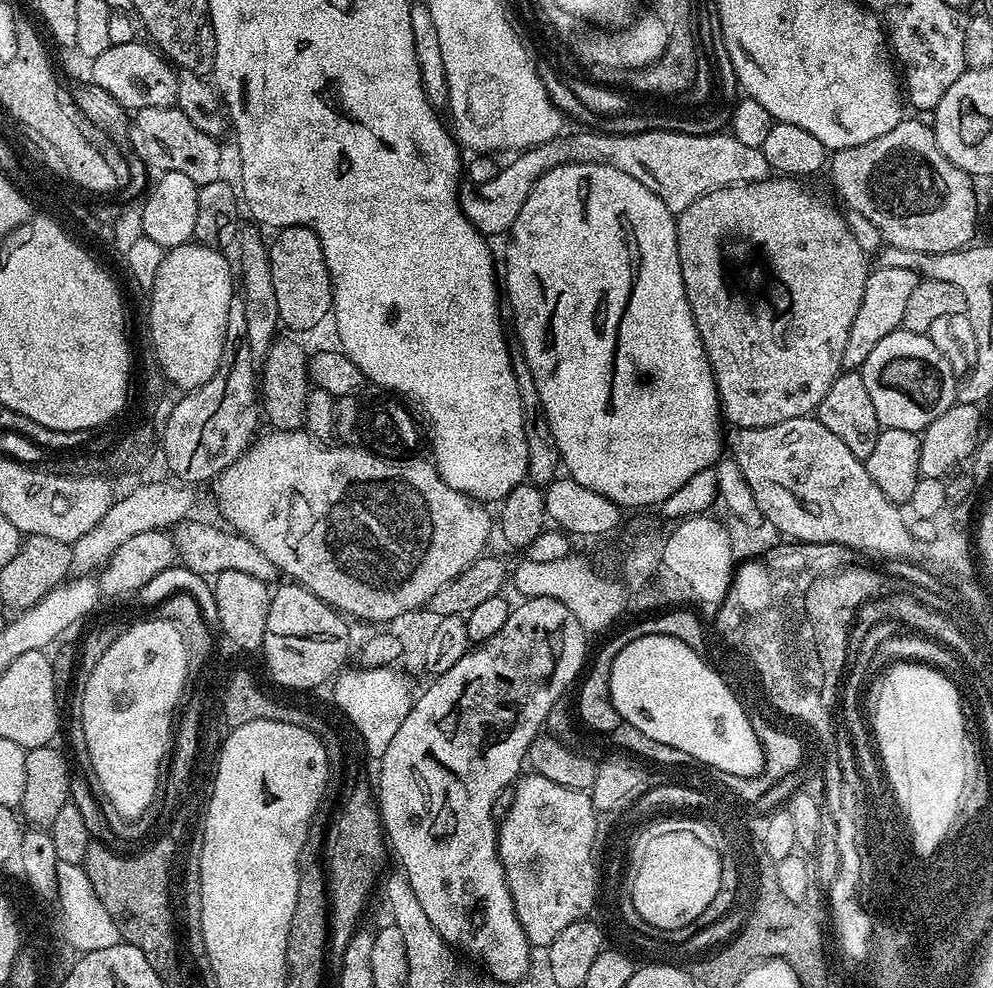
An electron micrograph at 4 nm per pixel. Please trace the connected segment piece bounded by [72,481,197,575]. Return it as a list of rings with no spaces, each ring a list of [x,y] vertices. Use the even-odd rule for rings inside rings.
[[[170,482],[142,484],[132,489],[124,498],[115,499],[110,510],[106,512],[106,517],[72,545],[72,572],[77,575],[89,575],[94,572],[92,570],[96,566],[98,568],[107,563],[114,550],[135,534],[163,531],[189,519],[196,504],[197,491],[193,487]]]

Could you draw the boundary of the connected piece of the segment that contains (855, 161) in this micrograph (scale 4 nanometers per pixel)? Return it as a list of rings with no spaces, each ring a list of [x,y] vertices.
[[[905,118],[900,121],[898,126],[894,126],[894,130],[890,130],[890,134],[882,134],[862,146],[839,149],[831,157],[830,168],[831,164],[833,186],[840,191],[841,198],[849,204],[847,207],[851,211],[862,214],[862,218],[870,218],[870,222],[874,222],[874,226],[878,226],[881,241],[885,245],[901,248],[902,250],[918,250],[919,252],[957,252],[960,248],[973,243],[972,235],[976,232],[976,188],[972,185],[975,184],[973,177],[963,172],[958,166],[951,164],[946,156],[942,154],[942,150],[936,141],[936,136],[932,133],[931,127],[927,123],[923,124],[920,120]]]

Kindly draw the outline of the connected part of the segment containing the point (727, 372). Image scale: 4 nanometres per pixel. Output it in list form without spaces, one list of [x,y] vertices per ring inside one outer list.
[[[769,178],[759,180],[753,184],[735,184],[732,188],[719,188],[686,206],[686,210],[676,216],[676,241],[678,242],[678,262],[682,266],[682,282],[688,291],[688,301],[690,310],[694,314],[694,322],[698,326],[698,334],[704,343],[704,352],[708,355],[708,361],[712,367],[712,372],[716,376],[716,391],[720,393],[720,402],[722,405],[722,416],[725,421],[736,428],[760,428],[768,427],[771,424],[785,422],[786,419],[802,419],[811,417],[815,413],[816,407],[826,398],[826,390],[830,390],[833,382],[840,377],[842,371],[842,354],[846,351],[846,338],[850,338],[850,325],[854,322],[854,317],[858,315],[858,306],[862,306],[862,294],[866,290],[866,278],[870,271],[869,257],[854,242],[854,234],[850,234],[848,221],[843,215],[839,216],[826,201],[820,196],[815,196],[808,188],[803,188],[801,181],[796,178]]]

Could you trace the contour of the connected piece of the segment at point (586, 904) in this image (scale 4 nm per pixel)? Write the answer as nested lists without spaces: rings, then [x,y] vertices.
[[[535,774],[521,775],[515,781],[514,789],[514,804],[498,824],[496,846],[500,850],[500,861],[508,879],[518,922],[528,935],[529,944],[544,950],[554,942],[554,938],[558,938],[558,934],[562,934],[562,930],[566,930],[566,926],[585,919],[596,907],[597,892],[593,889],[593,877],[597,866],[594,858],[589,857],[596,808],[587,791],[558,786],[558,782],[550,782],[550,778]]]

